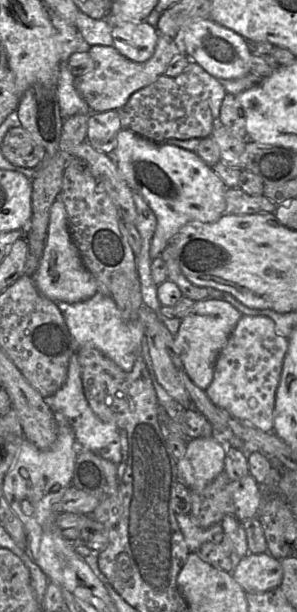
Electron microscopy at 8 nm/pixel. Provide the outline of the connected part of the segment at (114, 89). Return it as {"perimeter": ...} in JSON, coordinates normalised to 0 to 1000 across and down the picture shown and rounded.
{"perimeter":[[[535,56],[512,93],[488,101],[451,101],[407,90],[384,75],[320,74],[296,83],[316,100],[316,111],[266,126],[253,126],[249,141],[296,170],[306,185],[397,180],[424,170],[458,149],[525,132],[562,106],[589,93],[626,88],[603,65]]]}

